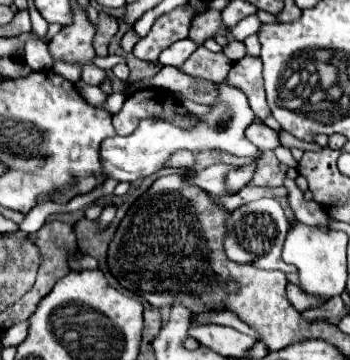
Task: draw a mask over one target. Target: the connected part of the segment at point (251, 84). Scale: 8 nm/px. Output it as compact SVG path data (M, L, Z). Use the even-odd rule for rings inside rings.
M245 55L243 59L235 61L229 75L225 77L225 83L241 89L247 99L249 107L259 119L271 117L269 105L265 101L265 89L263 89L263 77L261 77L261 59Z

